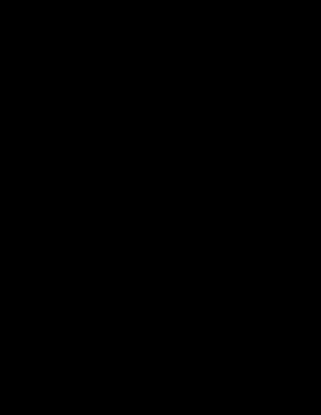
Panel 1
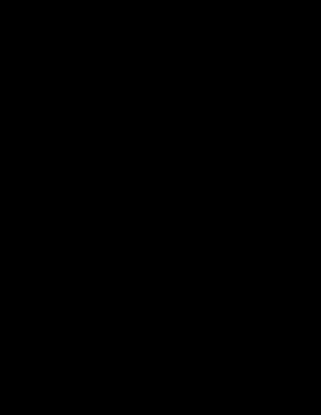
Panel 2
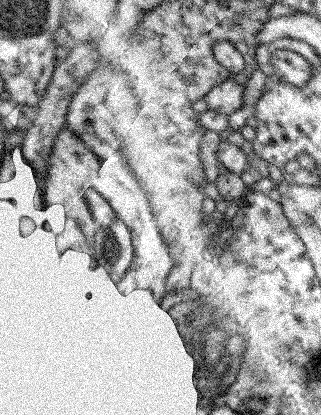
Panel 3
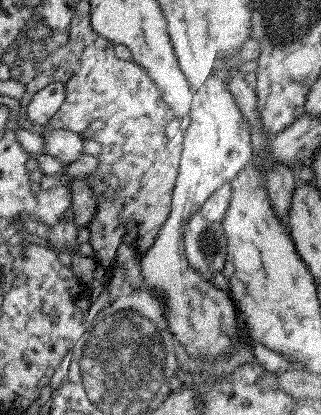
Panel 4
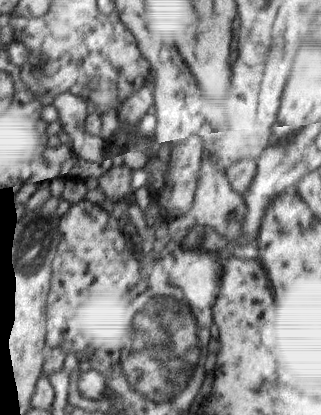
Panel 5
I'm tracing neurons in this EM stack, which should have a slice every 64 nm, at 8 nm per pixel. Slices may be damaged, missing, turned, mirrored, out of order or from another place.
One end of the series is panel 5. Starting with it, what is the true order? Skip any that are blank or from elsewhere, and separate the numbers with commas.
5, 4, 3

